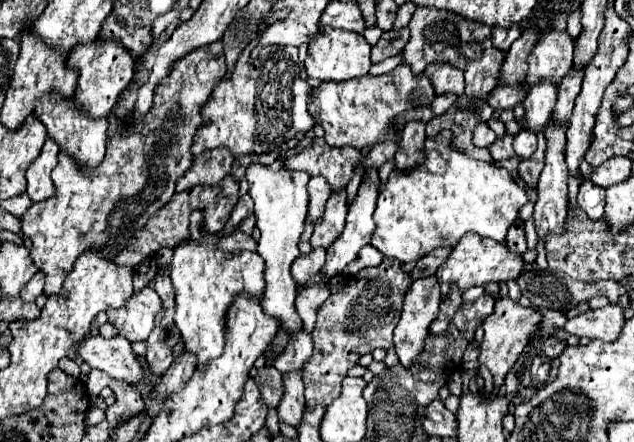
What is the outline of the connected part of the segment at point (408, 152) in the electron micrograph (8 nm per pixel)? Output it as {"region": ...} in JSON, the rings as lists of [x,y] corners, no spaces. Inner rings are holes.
{"region":[[[411,120],[405,122],[401,130],[401,144],[395,154],[397,168],[415,168],[423,162],[423,142],[425,142],[425,122]]]}

